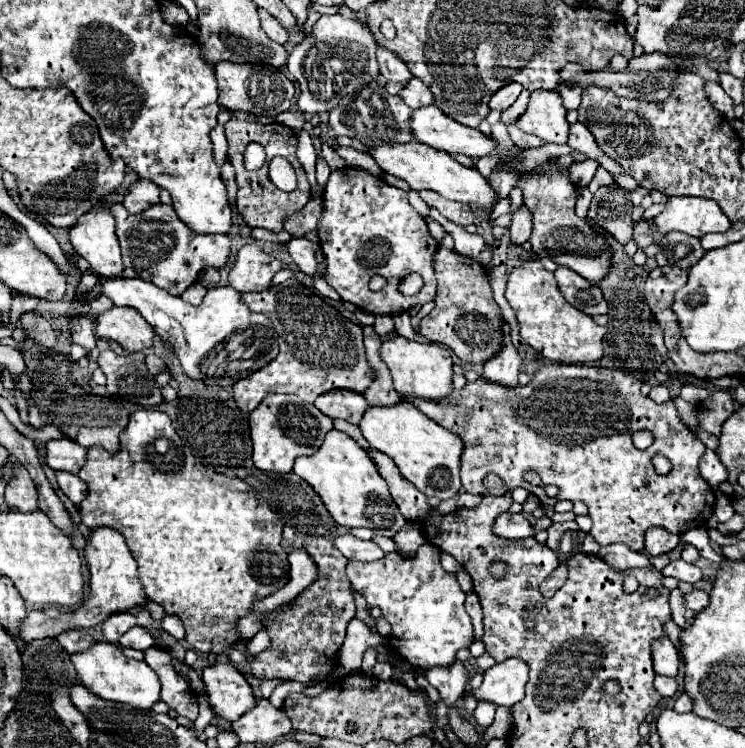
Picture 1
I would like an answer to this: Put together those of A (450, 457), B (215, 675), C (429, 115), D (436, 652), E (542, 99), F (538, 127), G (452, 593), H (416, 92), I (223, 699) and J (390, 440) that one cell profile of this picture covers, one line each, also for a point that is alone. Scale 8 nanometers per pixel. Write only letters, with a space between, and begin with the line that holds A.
A J
B I
C
D G
E F
H

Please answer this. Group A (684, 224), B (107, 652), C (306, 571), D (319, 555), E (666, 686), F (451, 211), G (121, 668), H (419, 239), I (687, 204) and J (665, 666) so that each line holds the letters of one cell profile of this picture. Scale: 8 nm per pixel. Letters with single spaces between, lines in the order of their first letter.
A I
B G
C
D
E
F
H
J

